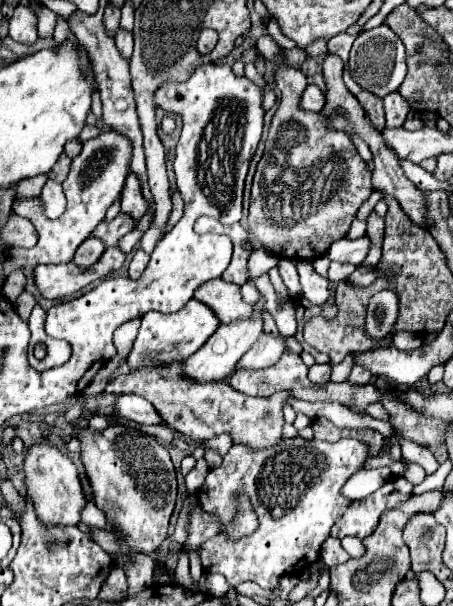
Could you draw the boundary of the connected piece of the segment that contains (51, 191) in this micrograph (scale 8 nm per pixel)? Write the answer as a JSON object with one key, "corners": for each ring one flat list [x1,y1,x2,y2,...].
{"corners":[[48,180,44,184,38,200,42,202,44,216,48,216,48,218,58,218,66,208,66,196,62,192,60,182,56,182,56,180]]}

